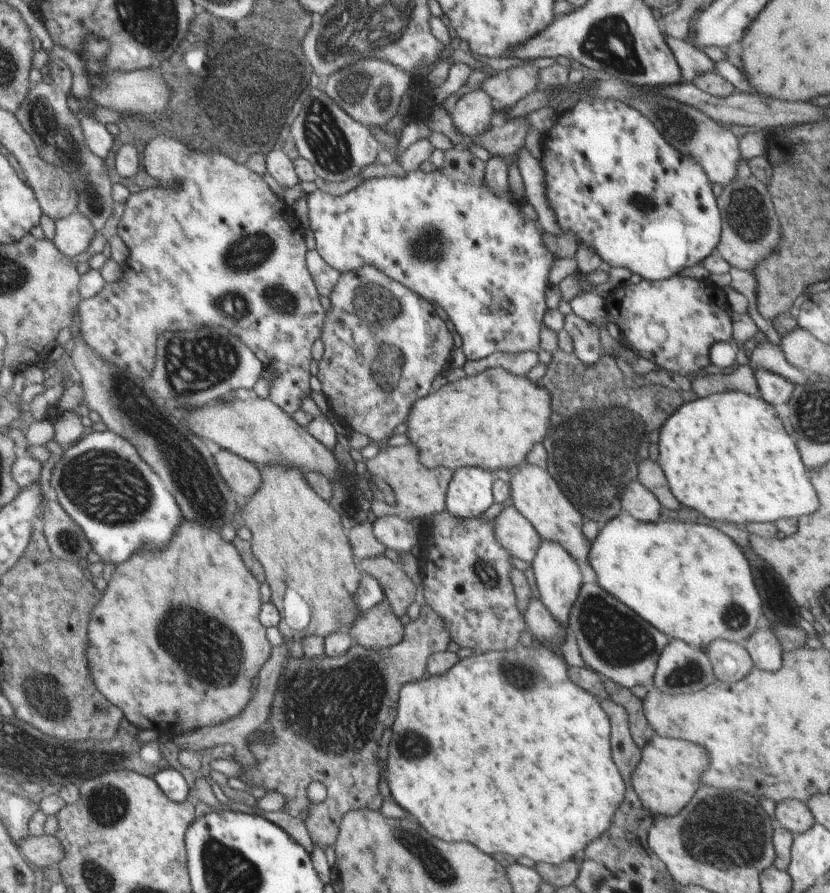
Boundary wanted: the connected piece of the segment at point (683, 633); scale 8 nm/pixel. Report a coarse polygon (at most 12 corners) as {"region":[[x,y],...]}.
{"region":[[622,512],[589,564],[670,639],[745,644],[748,560],[706,524]]}

